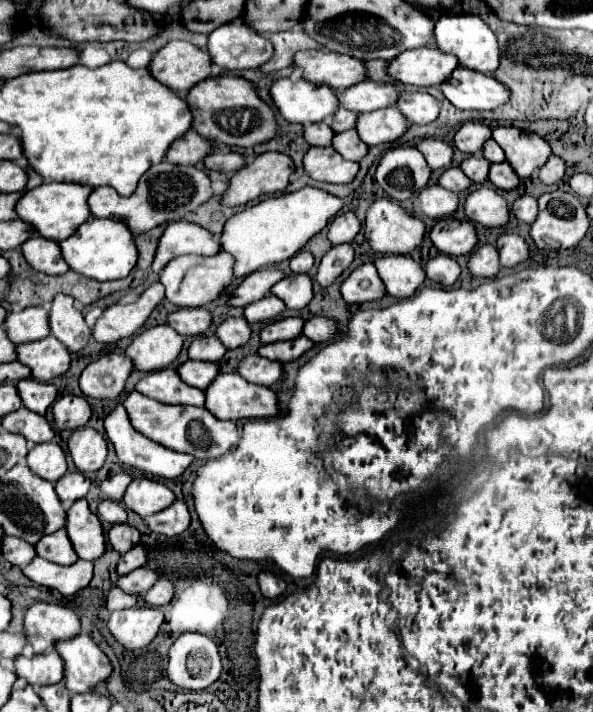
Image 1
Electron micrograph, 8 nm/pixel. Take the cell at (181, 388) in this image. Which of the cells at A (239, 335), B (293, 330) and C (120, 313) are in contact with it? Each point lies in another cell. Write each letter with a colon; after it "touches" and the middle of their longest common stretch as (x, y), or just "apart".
A: apart
B: apart
C: apart

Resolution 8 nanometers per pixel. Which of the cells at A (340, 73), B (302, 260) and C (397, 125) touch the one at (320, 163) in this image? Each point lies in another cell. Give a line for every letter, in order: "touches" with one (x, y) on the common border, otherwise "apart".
A: apart
B: apart
C: apart

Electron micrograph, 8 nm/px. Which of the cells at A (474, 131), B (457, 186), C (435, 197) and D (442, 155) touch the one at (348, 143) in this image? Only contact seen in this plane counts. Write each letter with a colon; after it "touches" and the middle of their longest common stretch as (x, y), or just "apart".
A: apart
B: apart
C: apart
D: apart

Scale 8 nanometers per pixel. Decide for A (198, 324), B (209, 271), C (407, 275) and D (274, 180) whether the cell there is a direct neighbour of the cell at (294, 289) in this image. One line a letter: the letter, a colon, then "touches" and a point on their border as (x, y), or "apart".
A: apart
B: apart
C: apart
D: apart

